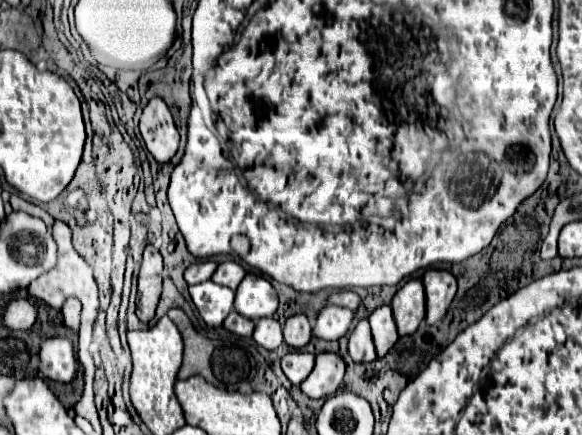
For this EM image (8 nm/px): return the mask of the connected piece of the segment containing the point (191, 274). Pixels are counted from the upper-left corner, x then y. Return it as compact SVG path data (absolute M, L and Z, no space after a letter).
M202 261L202 263L190 265L186 269L186 273L184 273L184 279L188 281L188 285L196 285L196 283L208 281L214 271L216 271L216 263L214 261Z

